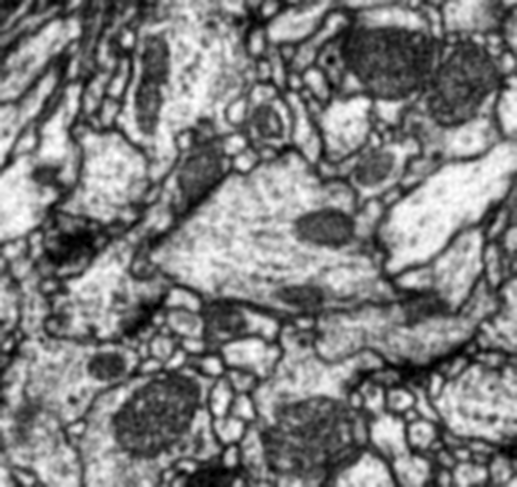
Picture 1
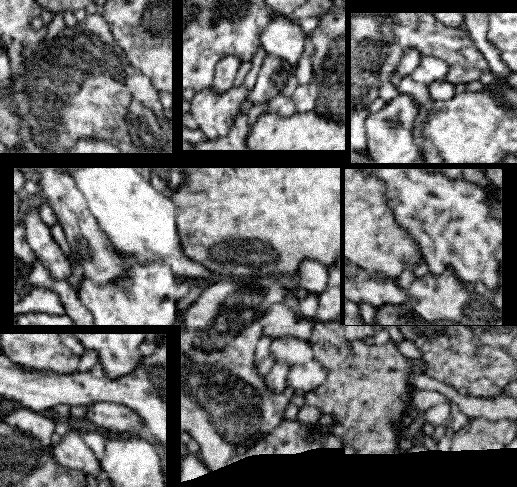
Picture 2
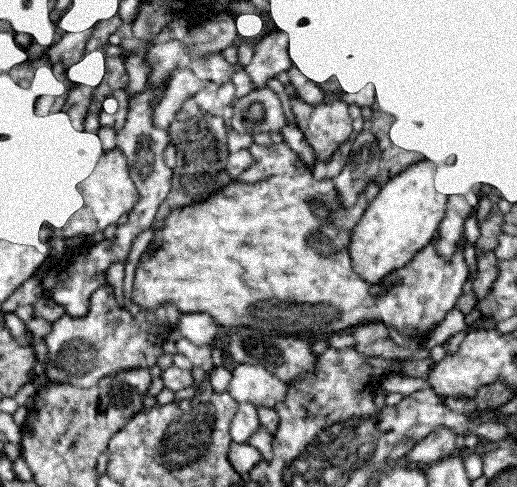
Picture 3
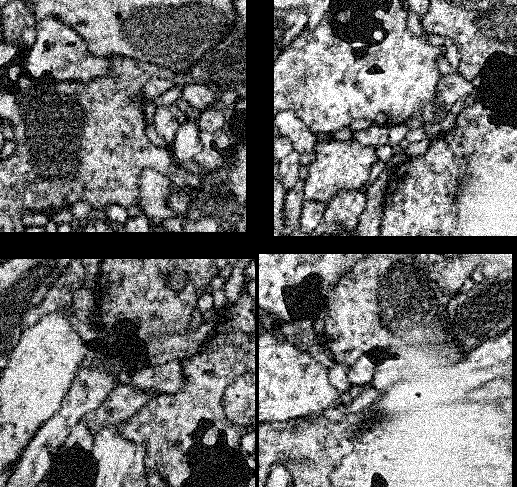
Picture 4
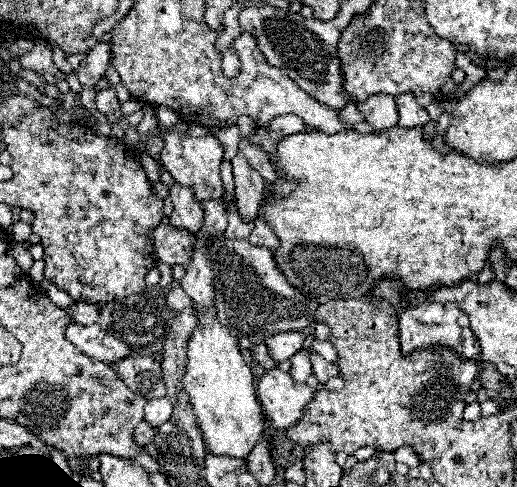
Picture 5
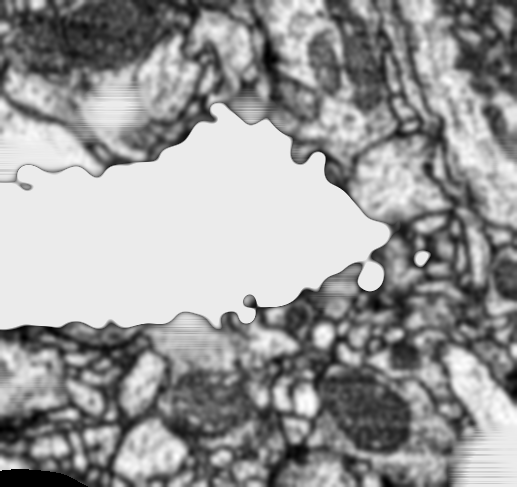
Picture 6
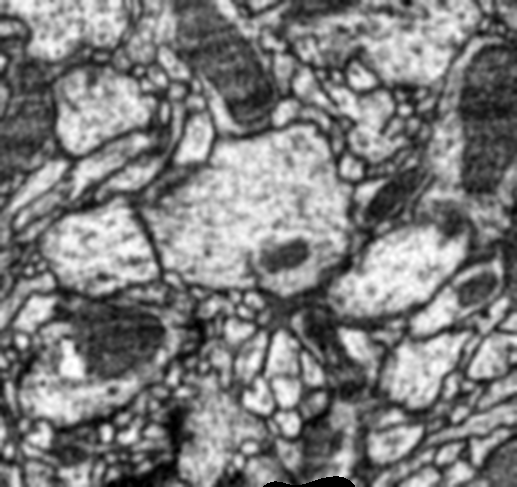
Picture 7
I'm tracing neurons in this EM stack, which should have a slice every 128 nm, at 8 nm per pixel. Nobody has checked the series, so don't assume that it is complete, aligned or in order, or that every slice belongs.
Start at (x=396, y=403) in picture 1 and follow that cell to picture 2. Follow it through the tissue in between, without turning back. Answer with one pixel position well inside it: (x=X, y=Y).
(x=217, y=397)

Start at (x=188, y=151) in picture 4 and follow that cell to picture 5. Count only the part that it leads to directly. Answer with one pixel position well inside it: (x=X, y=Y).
(x=300, y=369)

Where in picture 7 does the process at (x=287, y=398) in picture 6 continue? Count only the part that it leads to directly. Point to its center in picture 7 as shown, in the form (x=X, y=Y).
(x=290, y=424)

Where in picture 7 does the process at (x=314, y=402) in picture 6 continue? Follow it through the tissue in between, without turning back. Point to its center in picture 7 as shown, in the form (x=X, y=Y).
(x=287, y=394)

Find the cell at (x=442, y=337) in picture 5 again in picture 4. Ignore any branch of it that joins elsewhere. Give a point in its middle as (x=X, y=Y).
(x=60, y=54)

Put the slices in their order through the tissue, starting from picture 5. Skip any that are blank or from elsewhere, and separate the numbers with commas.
5, 4, 7, 2, 3, 1, 6

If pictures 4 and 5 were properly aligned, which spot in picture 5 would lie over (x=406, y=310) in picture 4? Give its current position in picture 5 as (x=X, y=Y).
(x=367, y=44)

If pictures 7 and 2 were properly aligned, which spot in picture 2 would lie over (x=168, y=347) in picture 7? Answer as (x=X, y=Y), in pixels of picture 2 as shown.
(x=404, y=333)

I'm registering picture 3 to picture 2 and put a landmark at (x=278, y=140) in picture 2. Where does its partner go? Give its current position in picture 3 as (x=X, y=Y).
(x=267, y=202)

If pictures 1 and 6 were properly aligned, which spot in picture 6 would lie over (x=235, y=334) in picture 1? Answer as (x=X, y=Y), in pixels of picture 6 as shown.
(x=284, y=334)

